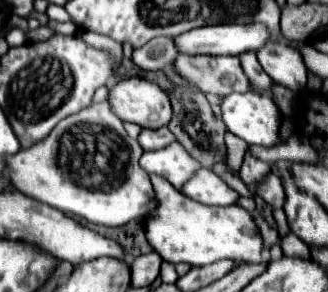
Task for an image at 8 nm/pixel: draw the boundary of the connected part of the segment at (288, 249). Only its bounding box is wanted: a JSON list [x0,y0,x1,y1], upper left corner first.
[281,232,311,258]

